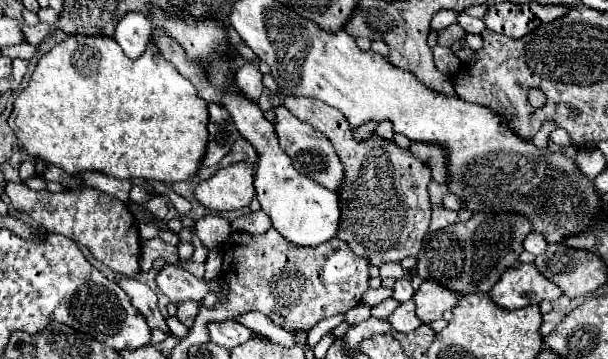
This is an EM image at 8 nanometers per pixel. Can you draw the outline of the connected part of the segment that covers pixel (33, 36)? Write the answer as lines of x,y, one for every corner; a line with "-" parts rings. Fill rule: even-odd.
20,24
20,32
22,36
28,36
24,38
26,44
32,44
32,46
38,46
42,42
42,38
46,38
48,34
54,34
56,30
56,24
38,24
38,26
26,26
26,24

